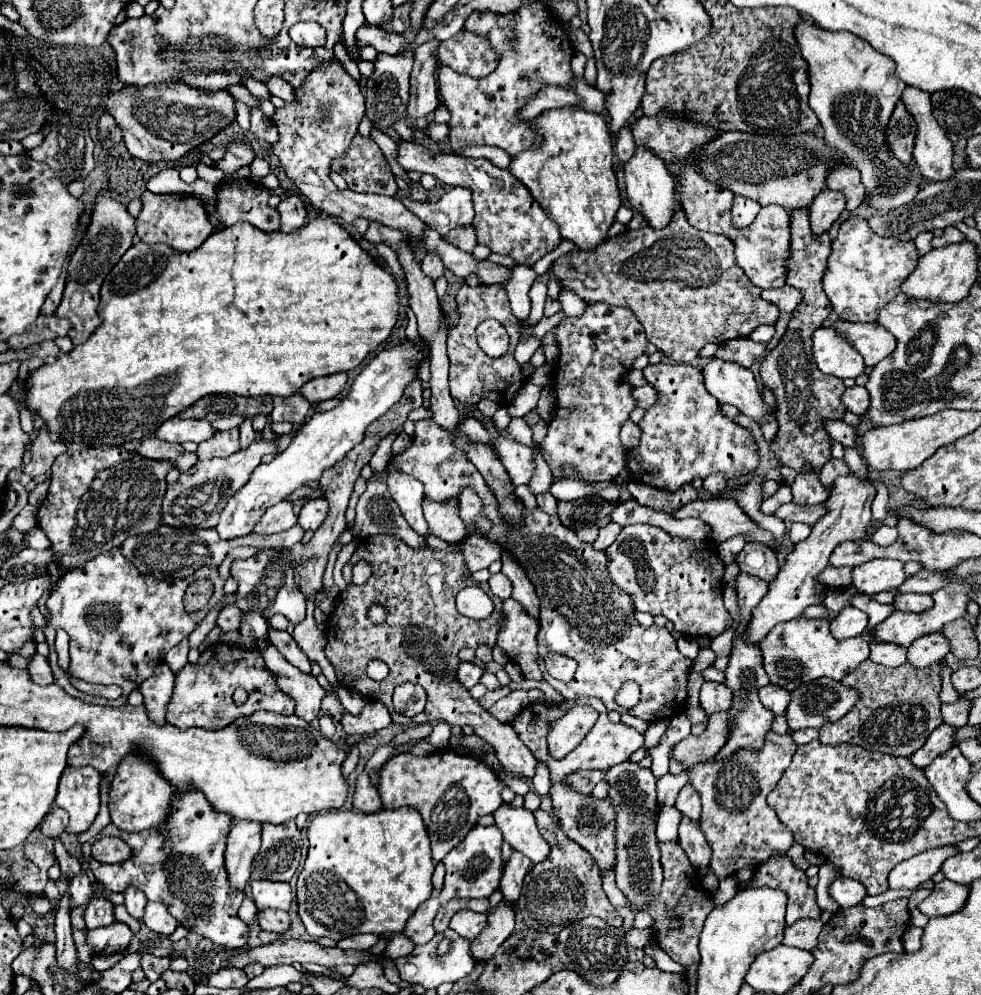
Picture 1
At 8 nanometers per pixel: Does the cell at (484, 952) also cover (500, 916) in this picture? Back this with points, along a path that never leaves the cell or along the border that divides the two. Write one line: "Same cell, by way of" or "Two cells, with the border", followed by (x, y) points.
Same cell, by way of (492, 933)

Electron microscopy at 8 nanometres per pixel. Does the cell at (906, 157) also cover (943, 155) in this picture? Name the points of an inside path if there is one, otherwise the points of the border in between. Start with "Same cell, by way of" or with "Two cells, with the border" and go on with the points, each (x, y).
Two cells, with the border (901, 100), (905, 102), (909, 113), (914, 115), (915, 121), (917, 121), (918, 131), (913, 149), (913, 165)

